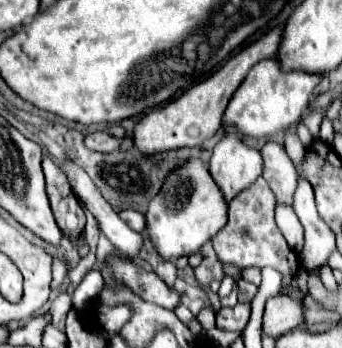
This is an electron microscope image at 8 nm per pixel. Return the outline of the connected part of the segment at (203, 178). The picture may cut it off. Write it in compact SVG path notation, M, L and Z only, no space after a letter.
M189 158L171 170L163 188L149 202L147 210L147 234L151 236L157 252L167 260L195 254L195 250L209 242L225 224L227 202L211 178L209 166L199 158Z

